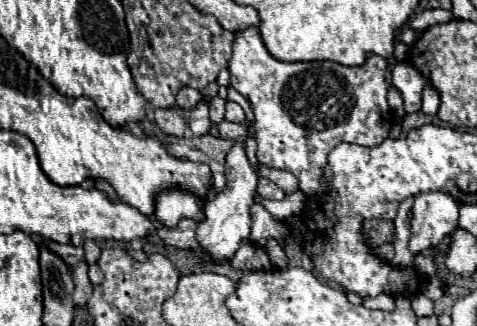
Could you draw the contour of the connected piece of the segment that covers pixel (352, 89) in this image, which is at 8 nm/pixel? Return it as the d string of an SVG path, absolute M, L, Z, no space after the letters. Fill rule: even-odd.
M247 27L235 33L233 53L229 59L231 85L247 97L255 113L257 129L257 161L267 167L283 169L299 179L299 189L307 195L327 193L329 183L323 175L327 167L327 155L339 143L357 143L377 147L389 137L391 111L387 105L387 67L389 61L379 55L371 55L361 67L345 67L333 61L311 61L311 63L285 63L275 59L263 45L257 27Z

